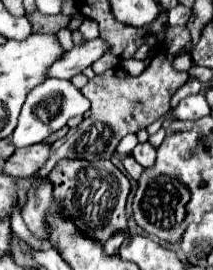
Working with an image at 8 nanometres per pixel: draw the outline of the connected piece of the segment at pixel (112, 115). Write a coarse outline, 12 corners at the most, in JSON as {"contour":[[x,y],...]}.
{"contour":[[161,49],[139,77],[113,67],[81,91],[89,117],[51,145],[59,159],[111,159],[127,133],[169,111],[189,75]]}

